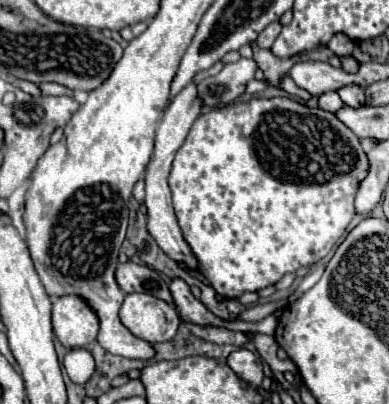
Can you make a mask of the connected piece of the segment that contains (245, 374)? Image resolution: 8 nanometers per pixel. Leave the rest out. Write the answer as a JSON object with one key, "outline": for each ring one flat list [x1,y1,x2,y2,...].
{"outline":[[238,349,238,351,232,351,226,359,226,363,230,365,230,369,244,381,260,387,262,379,264,379,264,373,262,373,262,359,248,351,248,349]]}

